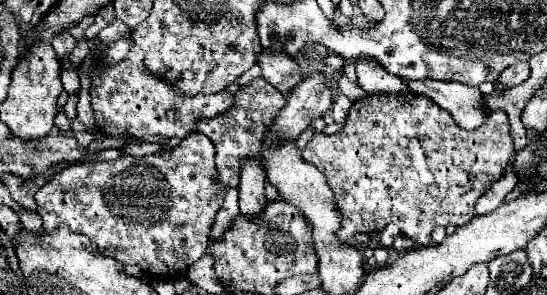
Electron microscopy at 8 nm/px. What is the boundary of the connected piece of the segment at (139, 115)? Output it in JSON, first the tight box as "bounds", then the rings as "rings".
{"bounds":[89,45,235,139],"rings":[[[133,45],[121,61],[109,67],[99,67],[95,63],[91,71],[89,93],[99,131],[103,131],[105,135],[131,135],[135,139],[143,139],[149,135],[185,139],[189,133],[195,131],[197,121],[219,117],[235,105],[235,97],[227,91],[195,97],[177,95],[177,91],[163,83],[163,79],[147,73],[143,65],[143,51],[137,45]]]}

